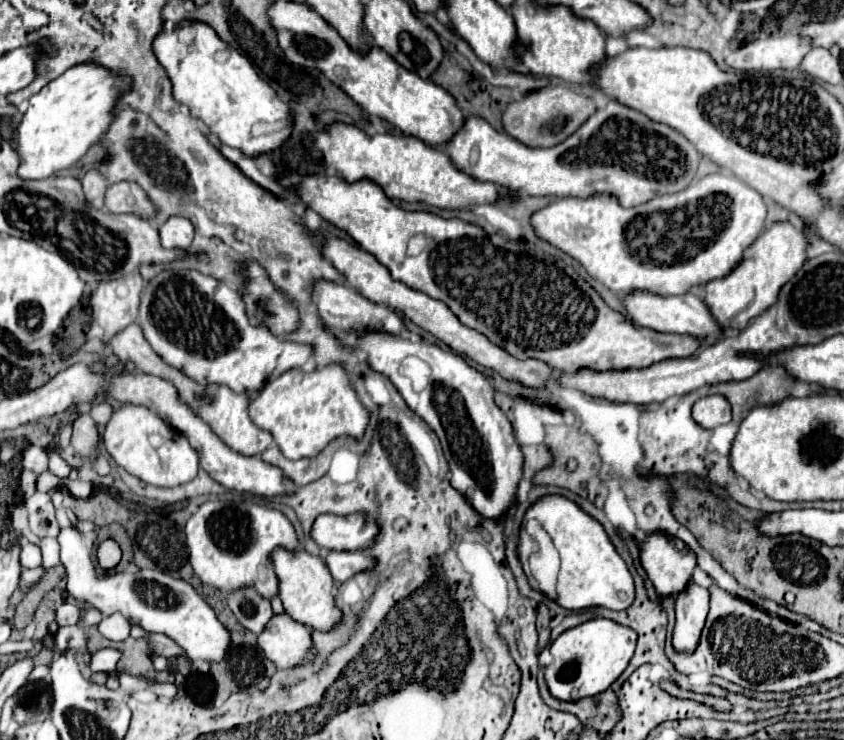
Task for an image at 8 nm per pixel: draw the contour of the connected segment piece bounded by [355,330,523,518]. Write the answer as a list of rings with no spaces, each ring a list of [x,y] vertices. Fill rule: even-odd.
[[[365,332],[357,336],[355,348],[359,344],[367,352],[367,364],[385,374],[393,386],[399,390],[403,400],[415,414],[419,414],[429,428],[439,436],[445,458],[451,468],[451,484],[469,498],[471,506],[485,518],[503,518],[511,504],[515,502],[517,484],[521,480],[523,454],[515,444],[511,422],[493,402],[493,388],[481,372],[471,368],[461,356],[445,352],[435,344],[413,342],[399,334],[389,332]],[[407,356],[417,356],[431,366],[429,386],[417,392],[407,376],[399,374],[399,364]]]

